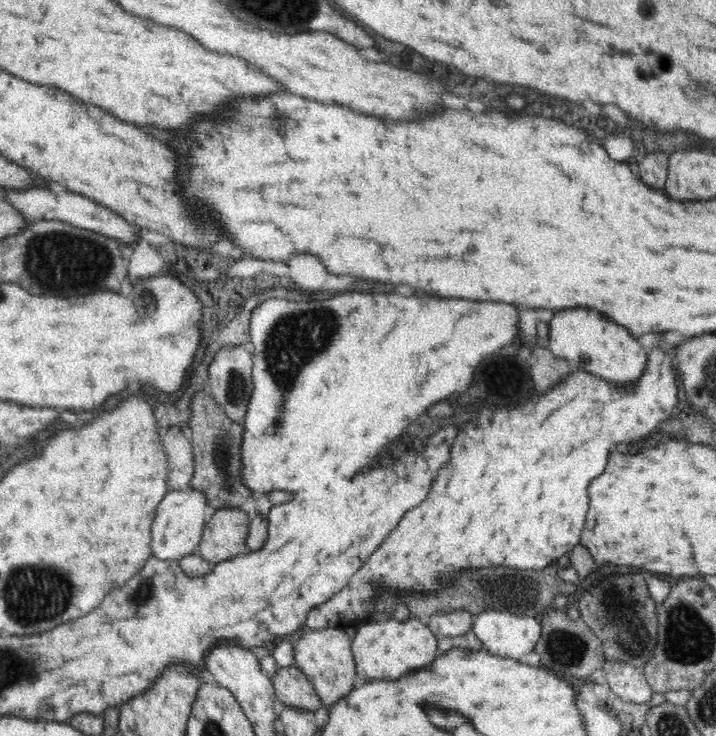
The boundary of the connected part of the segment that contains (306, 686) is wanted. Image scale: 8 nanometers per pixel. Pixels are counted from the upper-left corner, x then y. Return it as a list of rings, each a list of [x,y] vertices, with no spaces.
[[[295,664],[276,670],[273,689],[275,696],[286,707],[313,712],[323,707],[322,699],[314,690],[310,679]]]

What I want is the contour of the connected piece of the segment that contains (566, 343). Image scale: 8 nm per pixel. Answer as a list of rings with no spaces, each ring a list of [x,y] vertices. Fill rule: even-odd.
[[[572,308],[554,312],[549,321],[549,338],[549,350],[554,355],[565,359],[575,369],[594,374],[612,385],[633,386],[648,364],[648,354],[639,340],[626,327],[610,321],[596,309]]]

